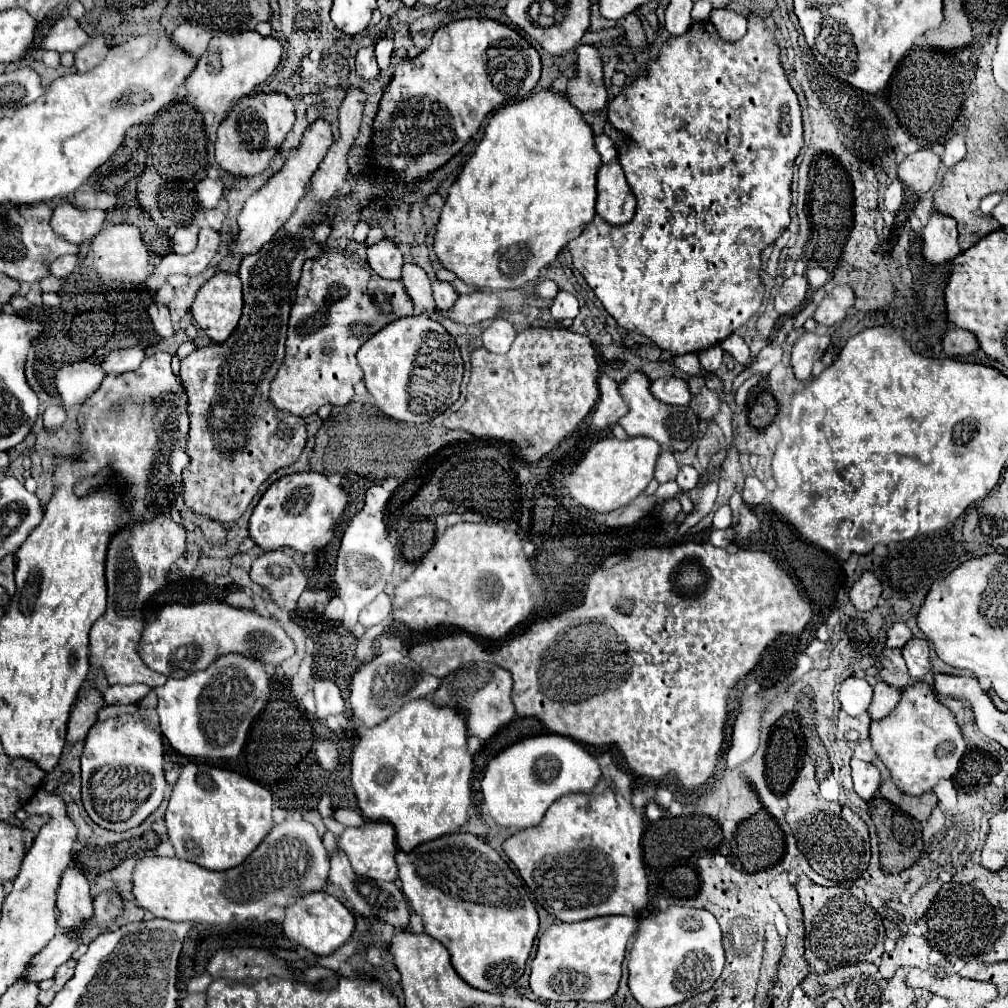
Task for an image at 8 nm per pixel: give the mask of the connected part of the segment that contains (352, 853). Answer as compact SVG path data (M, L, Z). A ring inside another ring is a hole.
M364 823L358 829L354 827L344 829L344 833L338 837L338 849L346 853L356 875L380 879L380 881L394 881L398 877L398 867L394 861L394 853L396 853L394 829L390 829L388 823Z

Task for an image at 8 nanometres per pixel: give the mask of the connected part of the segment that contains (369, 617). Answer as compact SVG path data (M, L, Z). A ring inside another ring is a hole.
M380 593L372 603L368 603L360 611L360 625L362 627L372 627L380 621L384 621L390 613L390 597L386 593Z

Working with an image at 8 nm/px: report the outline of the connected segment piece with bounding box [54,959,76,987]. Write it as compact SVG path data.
M68 959L62 967L58 967L58 971L54 975L54 981L56 981L58 987L62 987L62 985L68 983L68 979L74 975L74 967L76 967L76 961L74 959Z

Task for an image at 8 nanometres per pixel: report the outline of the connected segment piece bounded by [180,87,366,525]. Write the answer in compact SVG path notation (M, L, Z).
M358 87L346 89L340 105L340 139L324 155L294 215L262 251L248 255L240 263L238 277L244 291L244 311L230 339L192 351L180 363L180 379L188 393L186 413L190 417L186 443L190 463L182 471L182 497L186 507L208 519L226 521L228 525L236 523L258 493L258 487L280 467L296 463L306 445L304 419L270 407L268 391L284 361L288 313L294 303L300 269L306 259L320 253L330 235L330 223L306 227L302 219L306 219L314 203L332 201L344 191L348 183L348 151L358 135L364 103L366 93Z

